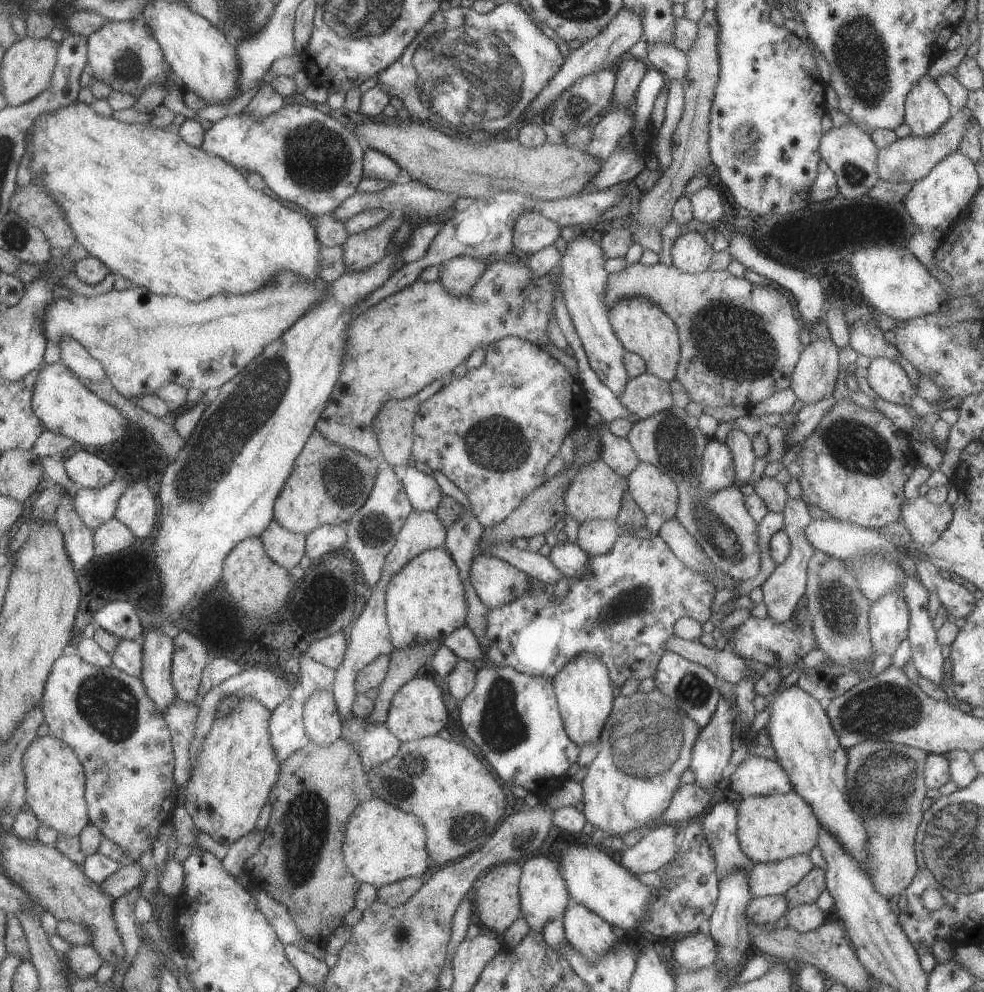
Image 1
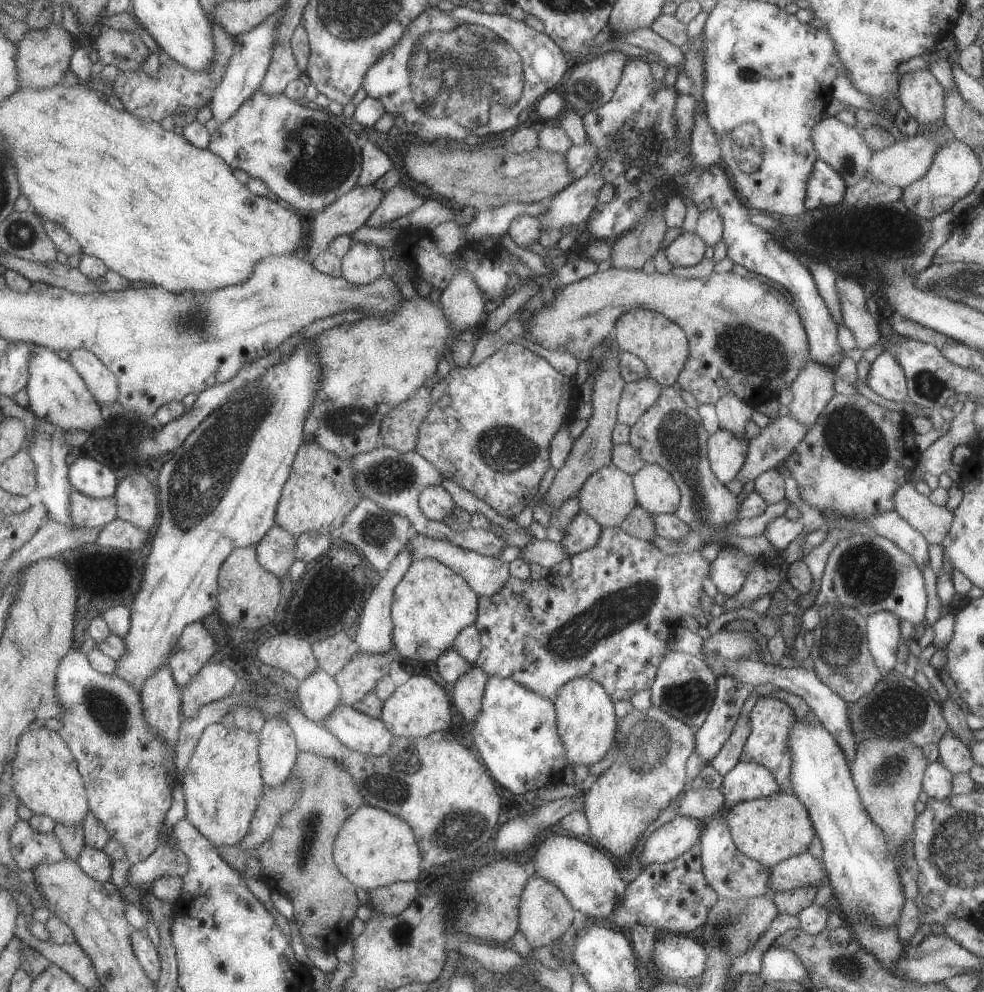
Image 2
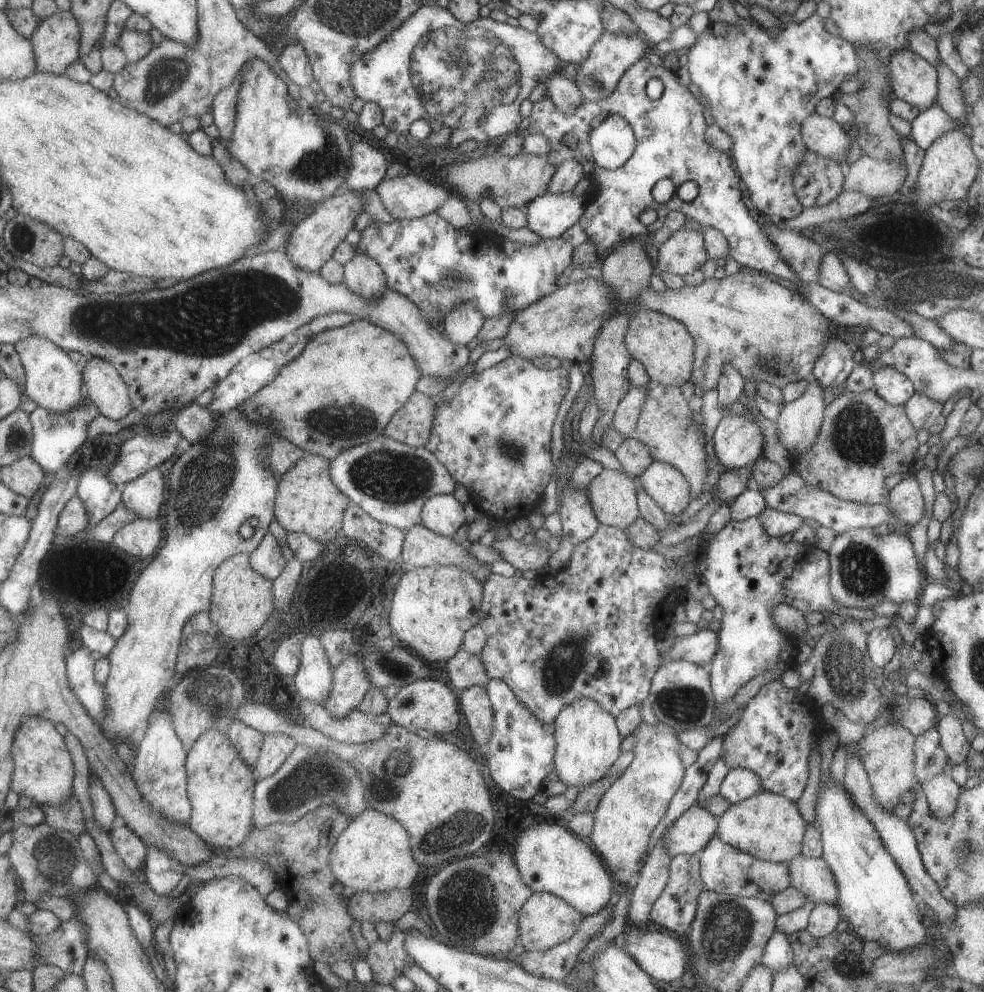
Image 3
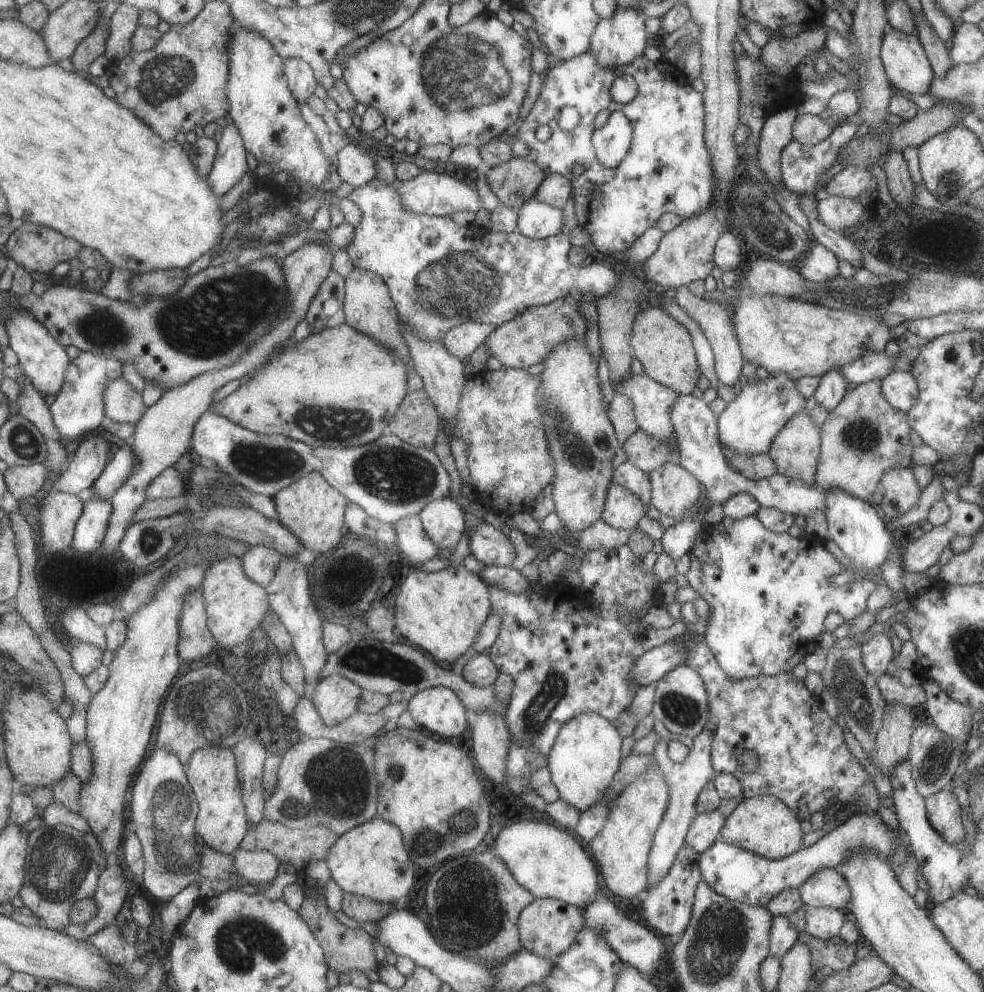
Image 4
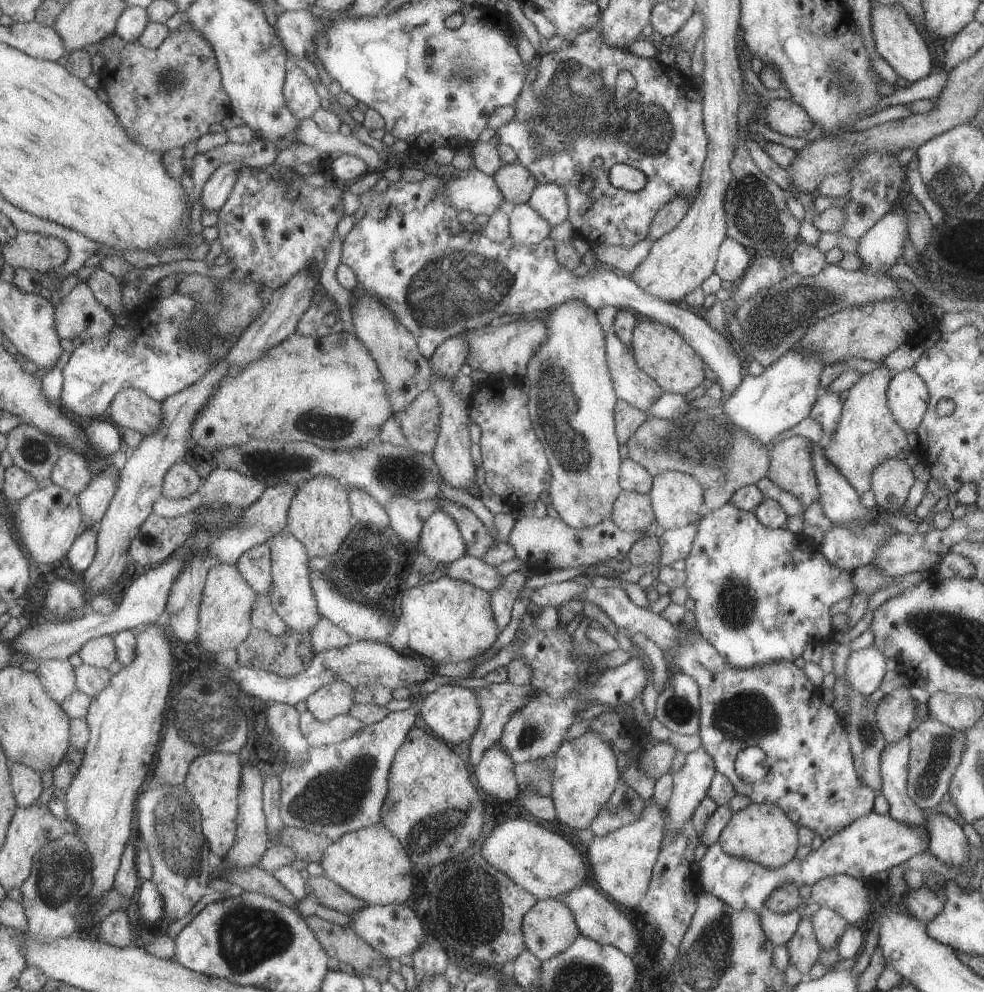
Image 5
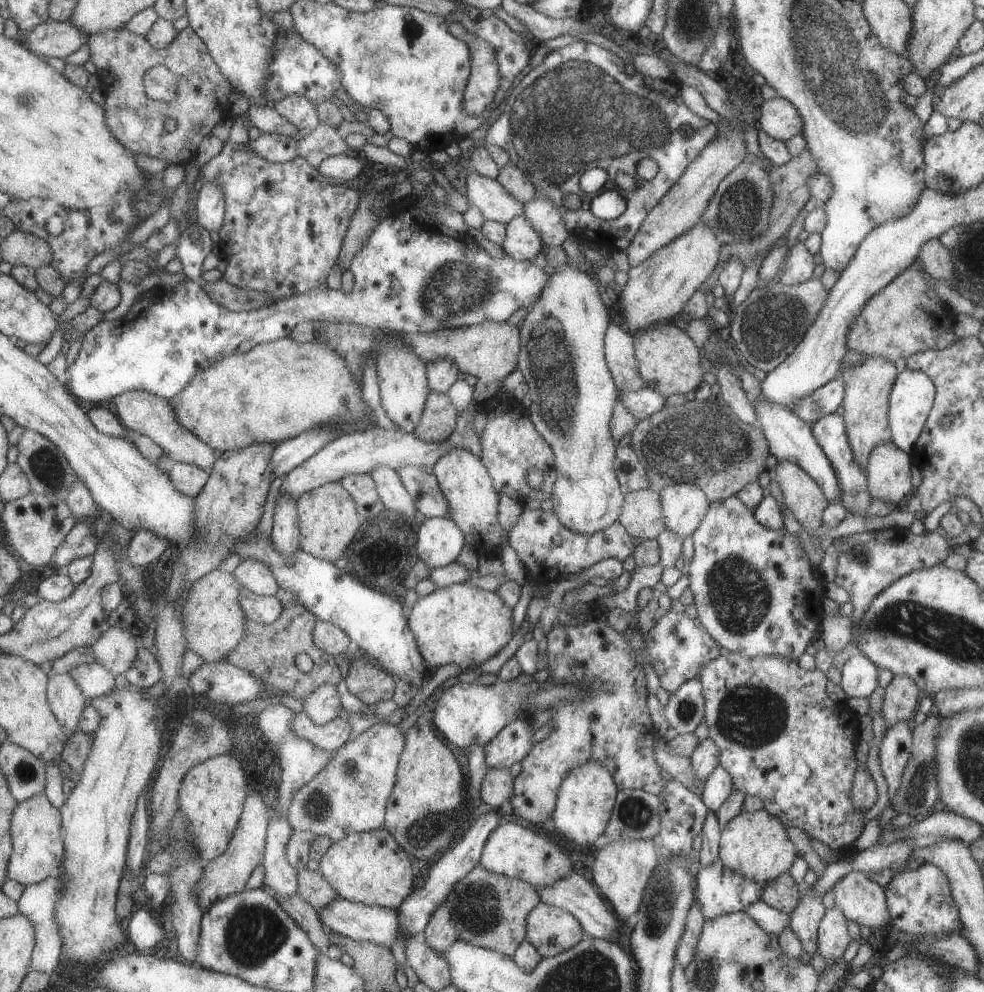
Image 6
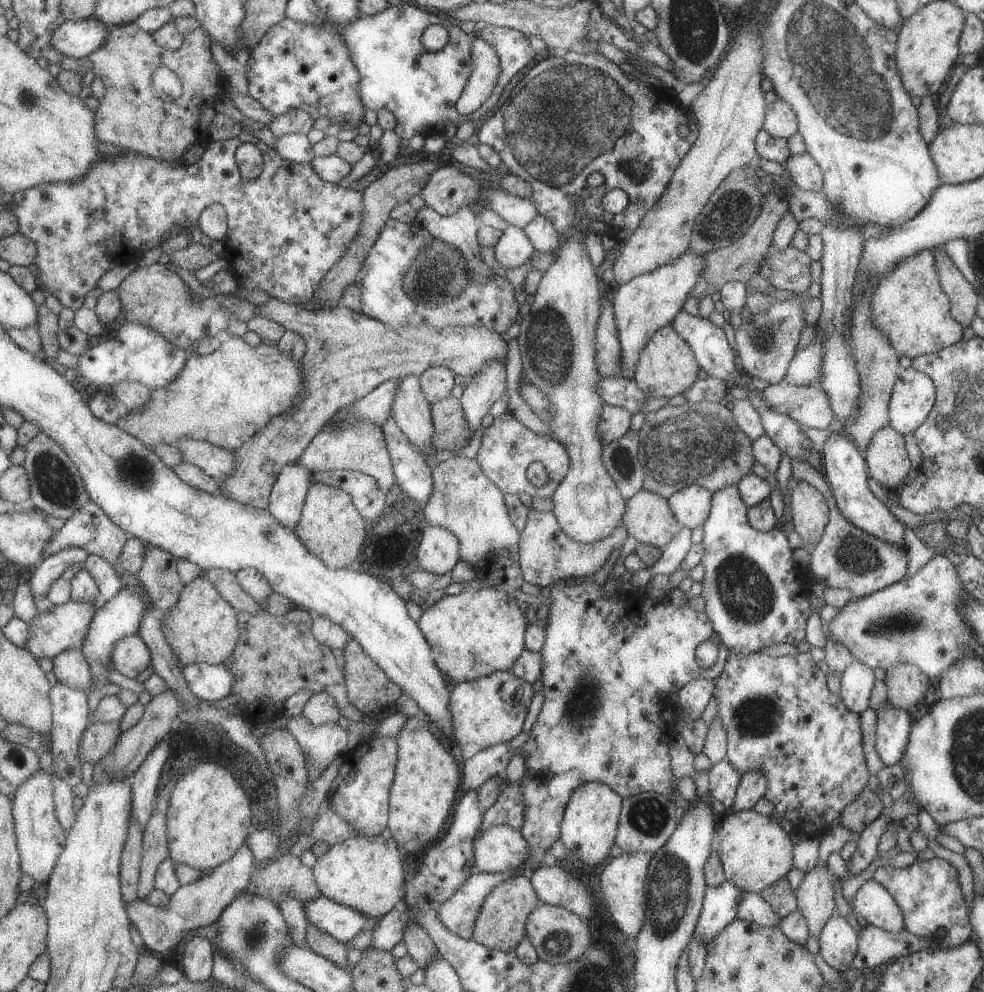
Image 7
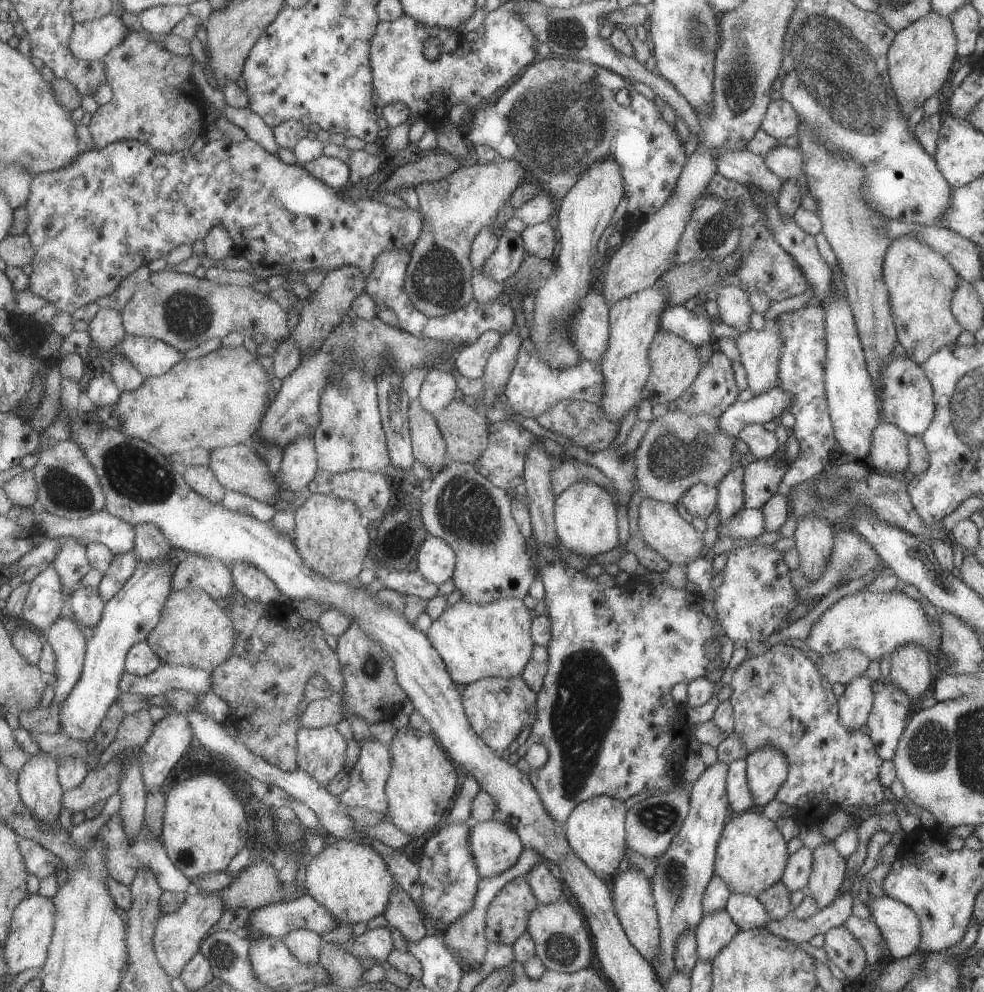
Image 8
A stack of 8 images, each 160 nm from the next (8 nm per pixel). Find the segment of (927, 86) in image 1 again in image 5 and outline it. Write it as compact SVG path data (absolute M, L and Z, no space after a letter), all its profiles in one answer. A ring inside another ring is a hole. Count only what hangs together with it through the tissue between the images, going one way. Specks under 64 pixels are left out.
M897 2L891 6L875 3L870 10L871 34L877 54L907 80L914 83L931 72L933 56L926 38L920 34L914 22Z

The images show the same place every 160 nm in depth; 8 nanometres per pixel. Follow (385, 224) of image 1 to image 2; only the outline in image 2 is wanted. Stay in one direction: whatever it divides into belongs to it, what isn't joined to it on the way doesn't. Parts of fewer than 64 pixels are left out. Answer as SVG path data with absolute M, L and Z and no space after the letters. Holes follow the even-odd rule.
M352 243L340 258L341 277L354 285L368 285L384 276L384 260L378 247Z

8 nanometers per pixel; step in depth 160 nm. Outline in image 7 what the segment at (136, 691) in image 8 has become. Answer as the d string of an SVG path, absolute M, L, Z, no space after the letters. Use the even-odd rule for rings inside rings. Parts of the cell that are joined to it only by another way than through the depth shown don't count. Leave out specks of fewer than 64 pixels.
M193 663L180 668L189 690L202 701L217 702L230 694L232 674L222 663Z

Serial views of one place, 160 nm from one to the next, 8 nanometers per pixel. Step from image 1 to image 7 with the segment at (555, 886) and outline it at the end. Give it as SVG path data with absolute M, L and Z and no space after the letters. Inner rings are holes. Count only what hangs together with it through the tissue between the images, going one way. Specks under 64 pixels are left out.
M541 903L528 914L524 927L525 936L531 941L538 960L547 964L564 965L576 961L591 946L586 921L562 906Z

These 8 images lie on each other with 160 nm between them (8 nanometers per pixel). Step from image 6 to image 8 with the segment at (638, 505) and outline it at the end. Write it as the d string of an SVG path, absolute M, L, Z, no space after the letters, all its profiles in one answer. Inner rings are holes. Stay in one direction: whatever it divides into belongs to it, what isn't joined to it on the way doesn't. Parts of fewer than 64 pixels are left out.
M643 497L638 504L637 522L643 540L658 552L670 565L685 568L690 562L700 559L703 535L695 530L689 520L679 516L676 506L670 502Z

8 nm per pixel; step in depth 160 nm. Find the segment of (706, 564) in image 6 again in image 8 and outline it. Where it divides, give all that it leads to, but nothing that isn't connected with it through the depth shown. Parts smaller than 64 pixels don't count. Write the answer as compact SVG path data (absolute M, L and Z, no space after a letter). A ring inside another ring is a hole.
M740 461L733 465L727 474L716 484L718 497L716 508L719 514L720 523L735 514L743 507L743 481L744 464ZM753 544L745 548L733 547L726 554L723 583L715 590L712 604L725 638L739 648L747 642L762 642L772 632L787 627L789 624L783 620L798 603L794 600L797 596L789 581L790 568L785 564L782 553L769 545Z

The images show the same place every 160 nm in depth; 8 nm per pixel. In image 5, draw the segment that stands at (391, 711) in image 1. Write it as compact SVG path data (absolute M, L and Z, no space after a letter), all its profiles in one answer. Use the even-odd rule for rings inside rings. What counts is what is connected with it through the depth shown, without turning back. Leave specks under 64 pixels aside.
M457 684L441 685L437 690L427 694L420 707L419 714L425 723L445 742L459 744L470 739L480 721L480 706L473 689Z

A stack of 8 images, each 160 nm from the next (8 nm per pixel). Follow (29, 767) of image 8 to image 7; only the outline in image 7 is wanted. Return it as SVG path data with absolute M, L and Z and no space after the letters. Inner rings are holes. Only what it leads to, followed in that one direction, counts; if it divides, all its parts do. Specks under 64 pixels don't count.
M43 769L30 774L16 786L12 800L12 817L20 871L31 876L35 885L43 886L61 854L66 832L57 822L52 801L52 776Z

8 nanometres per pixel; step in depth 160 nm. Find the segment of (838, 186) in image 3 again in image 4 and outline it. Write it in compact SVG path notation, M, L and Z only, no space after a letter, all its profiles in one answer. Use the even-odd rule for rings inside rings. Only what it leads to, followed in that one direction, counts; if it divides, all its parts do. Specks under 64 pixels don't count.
M843 123L831 131L831 134L821 140L819 144L815 146L803 145L792 139L784 148L781 150L779 156L780 163L780 176L782 184L789 190L796 194L811 194L815 196L816 192L821 188L825 188L826 183L822 186L817 186L821 175L826 172L837 160L837 154L839 154L839 148L845 146L847 142L854 138L855 132L857 132L857 125L855 123Z

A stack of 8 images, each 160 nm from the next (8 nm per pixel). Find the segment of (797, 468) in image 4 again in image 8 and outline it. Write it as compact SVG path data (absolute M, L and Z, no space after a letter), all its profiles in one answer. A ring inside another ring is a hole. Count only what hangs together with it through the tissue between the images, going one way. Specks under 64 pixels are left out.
M814 514L796 522L794 547L799 555L799 570L809 584L824 573L833 548L833 537L832 528Z

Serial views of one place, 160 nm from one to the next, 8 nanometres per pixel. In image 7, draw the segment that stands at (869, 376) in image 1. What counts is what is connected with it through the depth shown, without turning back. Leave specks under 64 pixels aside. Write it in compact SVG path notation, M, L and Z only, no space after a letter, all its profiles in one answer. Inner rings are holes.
M911 367L901 370L888 404L889 426L899 434L913 432L927 418L935 400L932 380Z

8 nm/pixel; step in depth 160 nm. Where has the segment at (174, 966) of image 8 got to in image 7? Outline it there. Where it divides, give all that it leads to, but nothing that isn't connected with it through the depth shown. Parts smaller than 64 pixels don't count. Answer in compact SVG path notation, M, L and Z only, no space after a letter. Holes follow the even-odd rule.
M241 845L233 856L204 875L193 884L181 885L165 907L151 906L146 900L135 897L124 904L127 918L136 927L143 947L154 953L163 963L175 958L177 944L188 938L188 933L217 922L221 911L245 888L252 870L255 869L252 852L247 845Z

